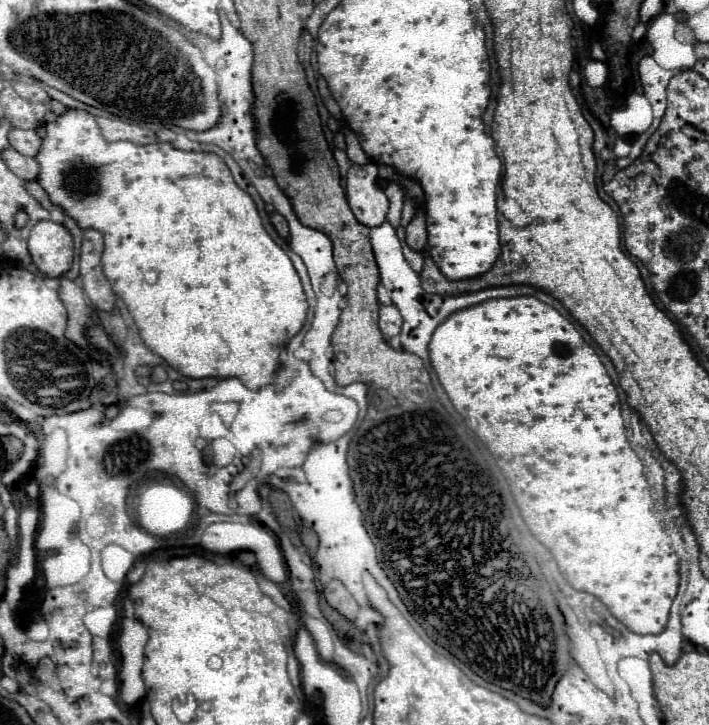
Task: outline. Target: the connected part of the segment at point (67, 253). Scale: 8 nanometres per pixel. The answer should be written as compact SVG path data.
M41 220L31 228L29 254L33 264L49 278L59 278L73 262L73 236L53 220Z

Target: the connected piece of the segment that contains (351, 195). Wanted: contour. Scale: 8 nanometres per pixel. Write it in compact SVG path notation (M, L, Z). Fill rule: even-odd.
M353 164L349 168L347 200L355 218L361 224L373 228L385 222L389 200L377 184L377 164L365 164L365 166Z

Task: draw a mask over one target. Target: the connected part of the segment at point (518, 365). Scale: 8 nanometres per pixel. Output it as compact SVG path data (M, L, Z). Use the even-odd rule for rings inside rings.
M499 298L499 300L487 300L477 306L453 312L435 332L429 344L429 356L431 364L439 376L441 386L445 388L447 396L451 398L455 410L463 416L465 424L481 438L481 442L489 448L489 452L495 456L497 466L501 468L503 476L507 478L507 484L511 488L511 494L521 510L521 516L531 530L531 534L551 550L553 558L559 564L559 570L563 578L581 592L593 594L599 598L611 614L623 622L631 632L637 634L659 634L663 632L669 616L671 602L677 594L679 586L679 572L677 572L677 556L671 550L671 540L667 538L665 530L661 528L661 520L655 516L655 506L651 506L651 492L649 484L643 476L643 464L633 452L627 436L625 426L621 418L621 406L617 398L617 390L607 376L605 366L601 364L595 350L581 338L581 334L575 330L575 326L563 318L555 308L539 302L537 298Z

